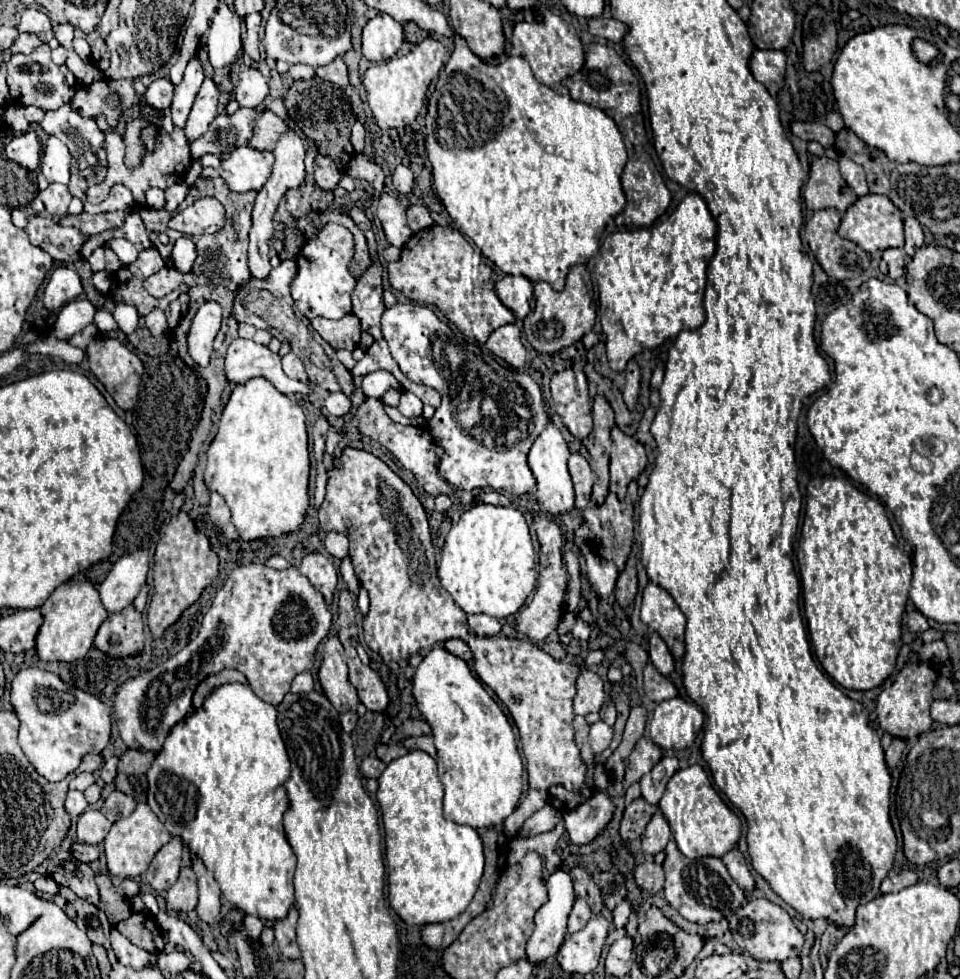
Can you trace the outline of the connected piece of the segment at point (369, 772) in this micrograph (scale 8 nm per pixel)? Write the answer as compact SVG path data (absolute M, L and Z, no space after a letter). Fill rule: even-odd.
M365 757L363 761L361 761L361 767L359 767L359 771L361 771L361 775L363 777L373 777L373 779L377 779L381 773L383 773L383 769L385 769L385 763L381 761L381 759L377 759L377 757Z

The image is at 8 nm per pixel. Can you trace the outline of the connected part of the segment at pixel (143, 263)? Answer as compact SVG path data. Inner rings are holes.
M155 247L141 251L135 263L119 269L115 273L115 277L111 275L111 297L115 295L117 301L121 299L125 303L135 305L139 315L143 315L143 317L149 315L153 309L165 311L171 301L175 301L181 293L187 293L187 285L181 285L181 287L173 289L169 295L165 295L161 299L155 299L153 295L149 295L145 291L143 281L147 281L157 271L161 271L165 265L167 263L163 261L163 257L159 255L159 251ZM113 279L115 279L115 287L113 287Z

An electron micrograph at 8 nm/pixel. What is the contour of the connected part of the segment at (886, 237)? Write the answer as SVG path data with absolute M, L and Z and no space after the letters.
M865 195L859 197L843 215L839 235L843 239L849 239L863 247L867 253L883 251L889 247L903 247L905 237L903 237L903 219L901 211L885 197L885 195Z

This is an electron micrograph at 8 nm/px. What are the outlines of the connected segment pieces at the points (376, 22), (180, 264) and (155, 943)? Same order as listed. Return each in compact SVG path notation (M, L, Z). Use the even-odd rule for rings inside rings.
M379 13L363 27L363 57L381 63L393 57L403 45L403 27L393 17Z
M186 237L186 241L183 241L183 239L176 241L171 260L181 273L191 273L191 269L195 265L195 259L197 259L197 249L195 249L195 243L190 238Z
M133 913L129 919L121 921L117 929L137 947L149 951L149 953L159 953L163 949L163 937L157 927L157 921L147 915L147 913Z

